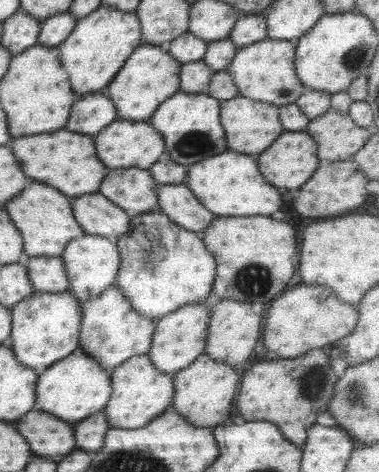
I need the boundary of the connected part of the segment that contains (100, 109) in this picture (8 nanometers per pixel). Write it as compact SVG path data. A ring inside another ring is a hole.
M86 93L78 99L72 107L70 121L65 127L68 131L84 133L84 135L97 135L107 125L116 121L117 111L109 97L100 93ZM82 115L82 123L80 123Z

